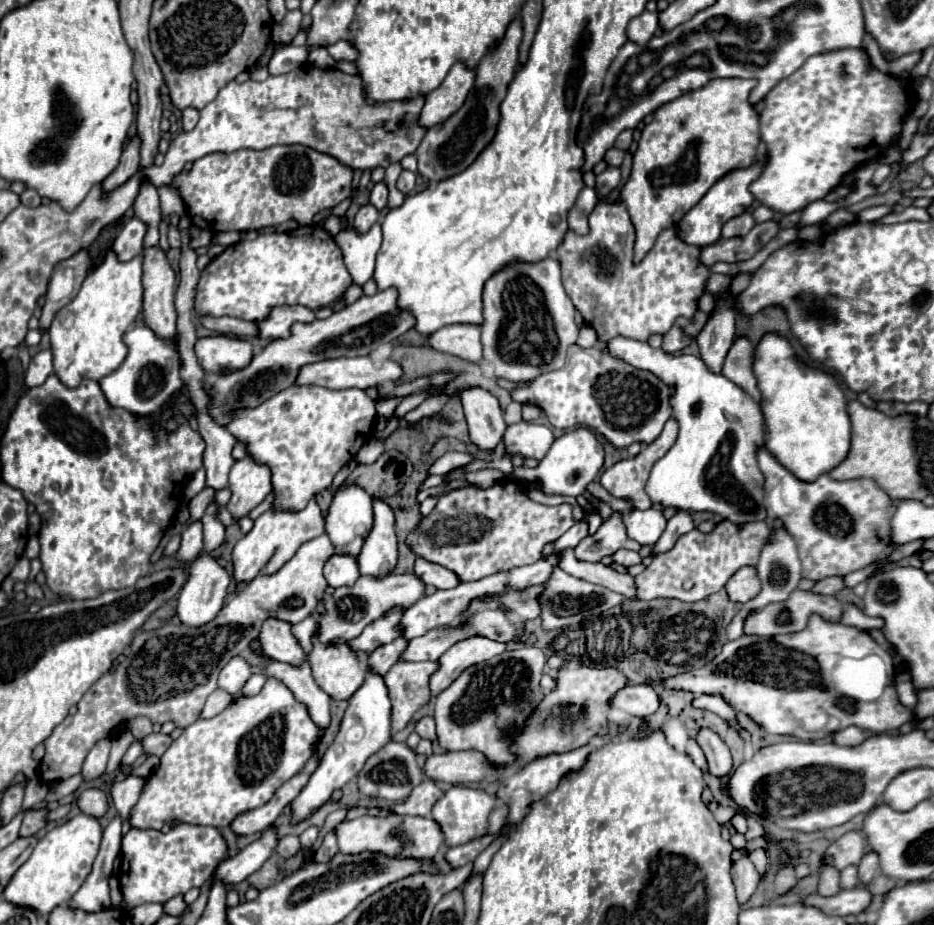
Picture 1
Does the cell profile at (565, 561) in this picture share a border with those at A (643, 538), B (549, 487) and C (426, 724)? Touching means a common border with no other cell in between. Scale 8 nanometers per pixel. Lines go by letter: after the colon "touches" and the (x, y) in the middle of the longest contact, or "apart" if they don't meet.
A: apart
B: apart
C: apart

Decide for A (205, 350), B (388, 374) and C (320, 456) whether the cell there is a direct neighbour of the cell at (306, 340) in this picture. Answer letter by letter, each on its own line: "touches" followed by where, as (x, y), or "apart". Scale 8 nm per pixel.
A: touches (235, 369)
B: touches (327, 359)
C: touches (258, 404)

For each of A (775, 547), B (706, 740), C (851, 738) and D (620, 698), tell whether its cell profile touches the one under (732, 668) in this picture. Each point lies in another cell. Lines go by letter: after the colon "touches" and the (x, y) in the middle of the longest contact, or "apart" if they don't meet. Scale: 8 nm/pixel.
A: touches (736, 638)
B: apart
C: touches (853, 726)
D: touches (649, 686)

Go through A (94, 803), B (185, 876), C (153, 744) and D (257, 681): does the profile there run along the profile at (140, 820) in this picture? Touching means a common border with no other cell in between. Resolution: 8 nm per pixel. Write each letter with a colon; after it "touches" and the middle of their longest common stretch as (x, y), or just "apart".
A: apart
B: touches (197, 825)
C: touches (166, 748)
D: touches (258, 692)

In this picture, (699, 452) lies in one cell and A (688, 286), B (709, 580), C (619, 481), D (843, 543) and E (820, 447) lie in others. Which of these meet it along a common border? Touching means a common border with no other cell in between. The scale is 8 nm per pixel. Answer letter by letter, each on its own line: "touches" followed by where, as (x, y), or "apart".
A: touches (626, 337)
B: touches (744, 524)
C: touches (659, 459)
D: touches (763, 483)
E: touches (765, 423)

